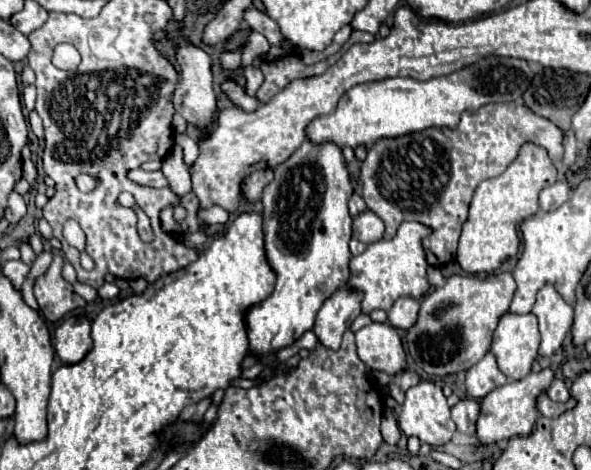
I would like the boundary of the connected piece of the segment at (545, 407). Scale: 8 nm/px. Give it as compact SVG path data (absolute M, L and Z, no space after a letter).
M545 393L537 397L537 409L539 409L539 415L545 415L545 417L557 417L561 415L563 411L571 409L575 405L575 399L569 399L567 403L553 403Z

